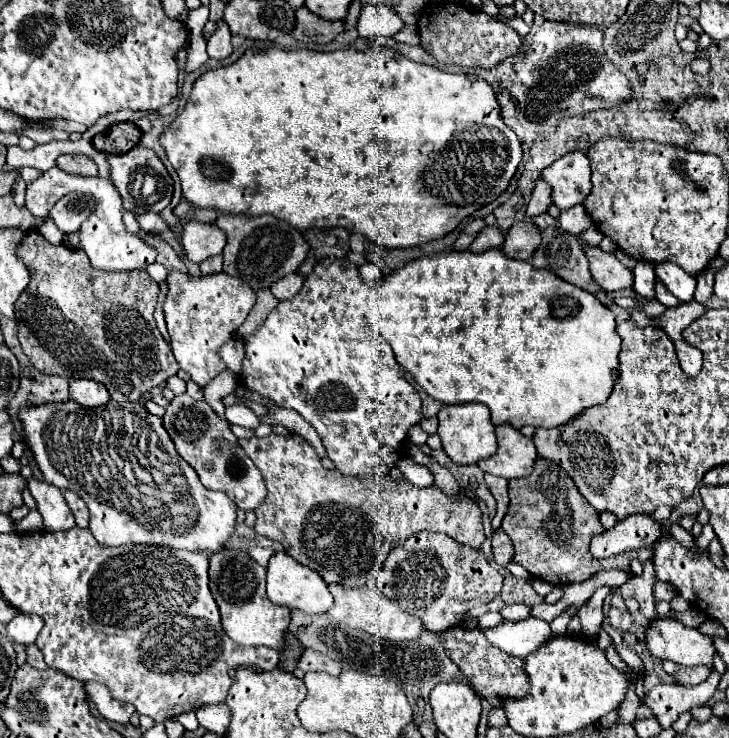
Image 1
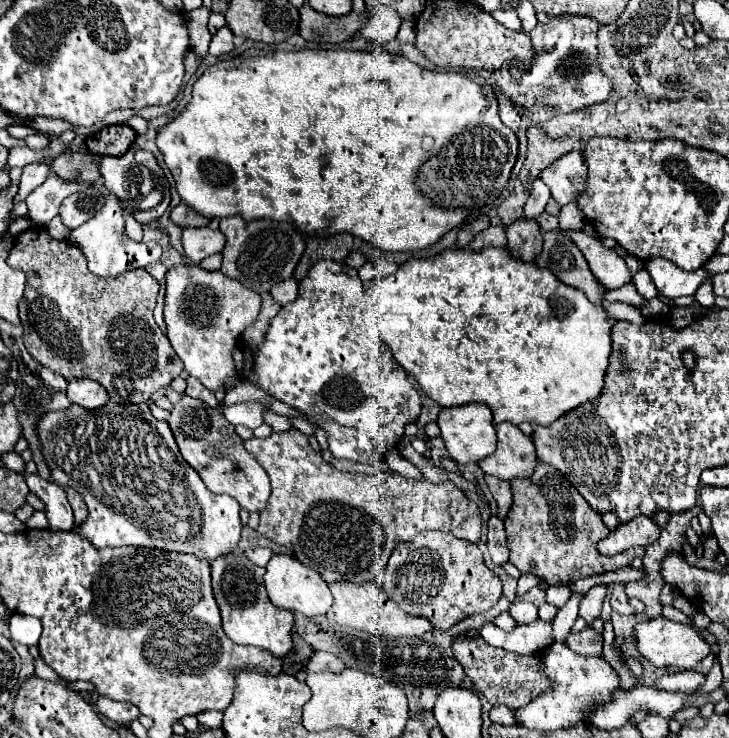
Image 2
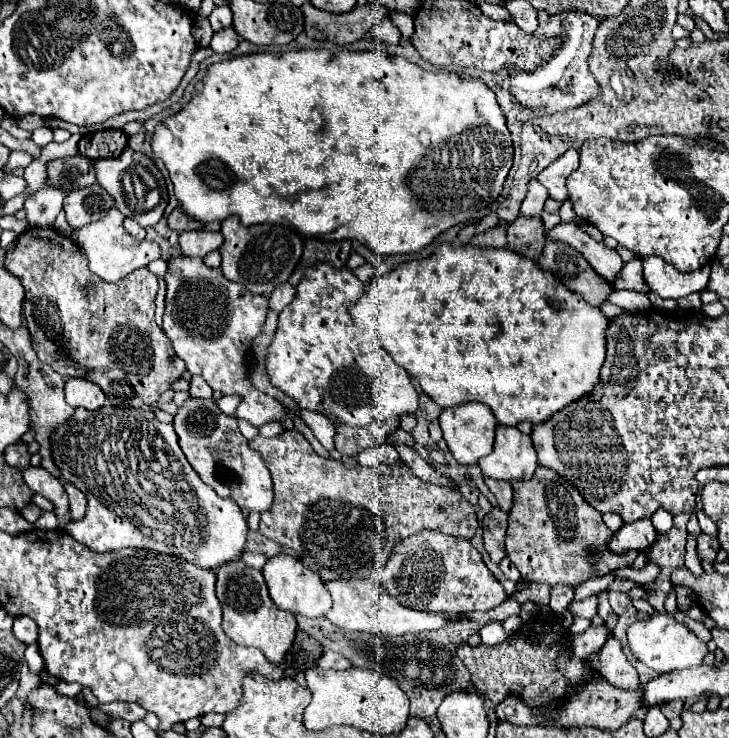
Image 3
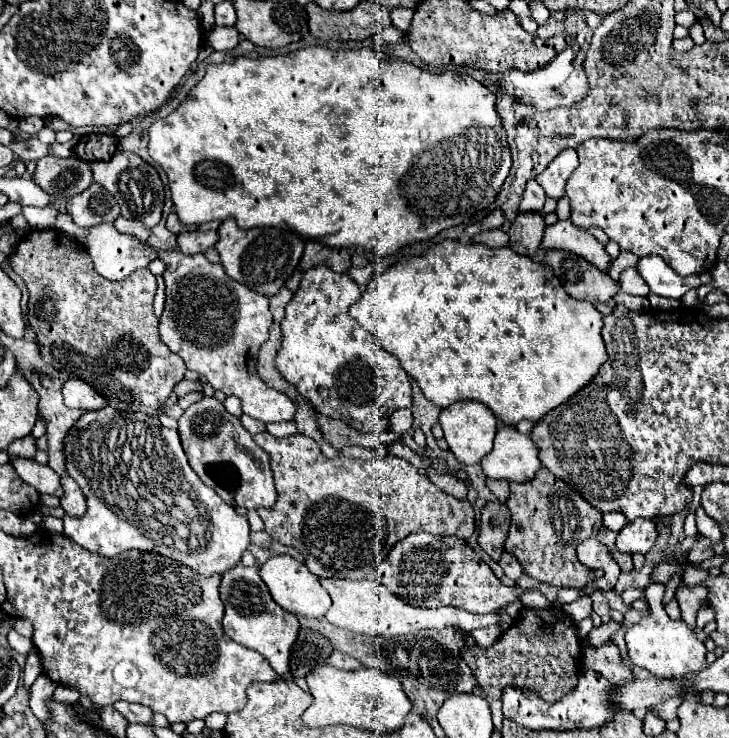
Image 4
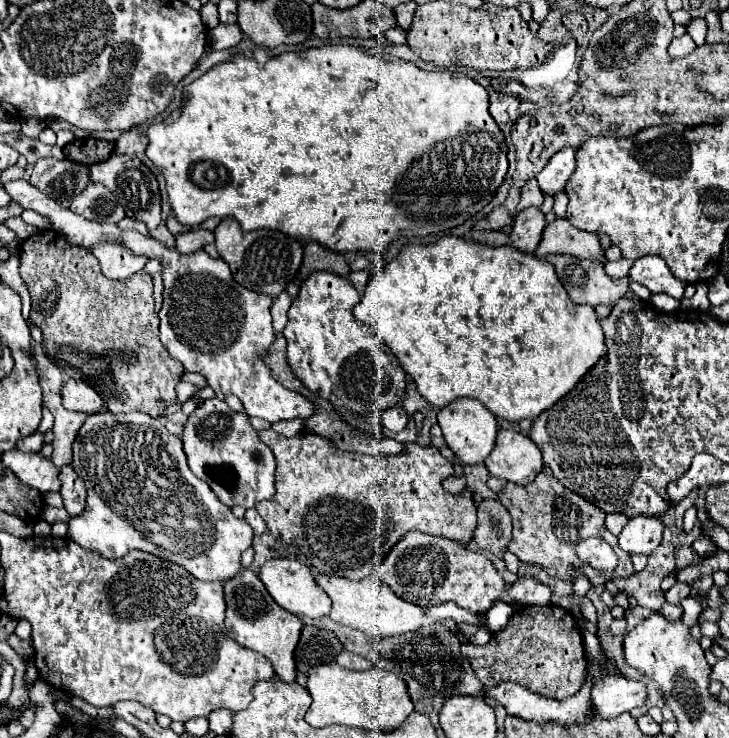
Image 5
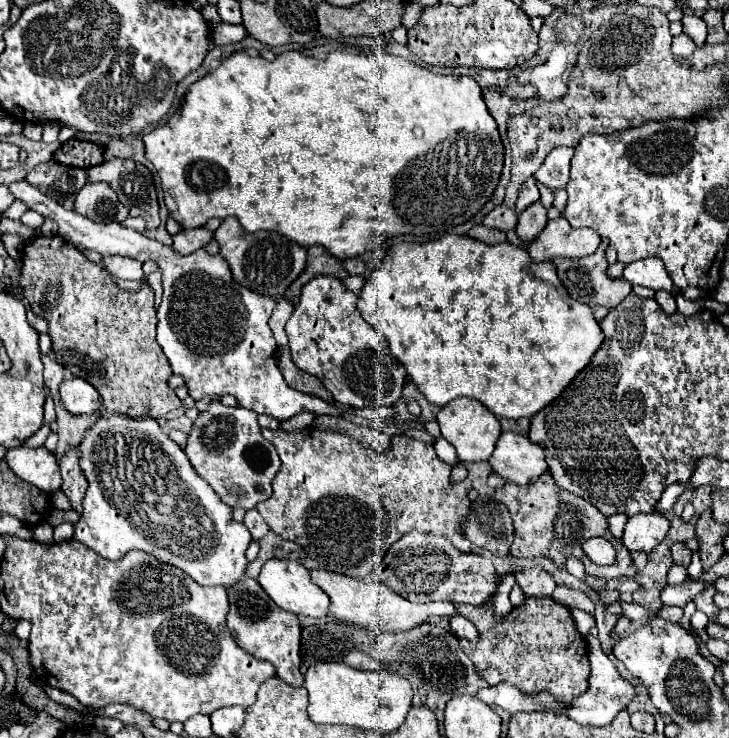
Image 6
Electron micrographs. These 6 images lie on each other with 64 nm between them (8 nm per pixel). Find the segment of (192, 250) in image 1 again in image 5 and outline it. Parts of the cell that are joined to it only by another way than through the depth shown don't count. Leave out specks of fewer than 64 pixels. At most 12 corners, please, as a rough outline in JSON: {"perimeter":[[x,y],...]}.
{"perimeter":[[192,230],[176,236],[176,250],[192,254],[212,240],[214,232]]}

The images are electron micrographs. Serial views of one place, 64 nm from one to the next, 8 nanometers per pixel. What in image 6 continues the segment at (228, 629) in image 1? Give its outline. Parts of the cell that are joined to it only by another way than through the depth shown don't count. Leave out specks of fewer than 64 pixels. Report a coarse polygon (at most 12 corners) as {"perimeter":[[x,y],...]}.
{"perimeter":[[252,578],[228,590],[238,646],[302,688],[300,620]]}

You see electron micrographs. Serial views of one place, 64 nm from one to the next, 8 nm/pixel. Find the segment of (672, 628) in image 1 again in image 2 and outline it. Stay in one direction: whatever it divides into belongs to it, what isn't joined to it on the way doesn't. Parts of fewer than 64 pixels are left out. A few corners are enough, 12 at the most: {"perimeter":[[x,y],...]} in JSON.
{"perimeter":[[668,618],[634,626],[654,666],[693,669],[710,654],[700,634]]}

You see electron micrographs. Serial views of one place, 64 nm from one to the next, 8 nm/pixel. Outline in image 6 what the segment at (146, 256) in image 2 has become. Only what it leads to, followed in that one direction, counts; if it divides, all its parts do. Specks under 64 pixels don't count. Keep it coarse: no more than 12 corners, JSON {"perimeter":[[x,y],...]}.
{"perimeter":[[106,256],[108,272],[124,280],[144,280],[142,262]]}

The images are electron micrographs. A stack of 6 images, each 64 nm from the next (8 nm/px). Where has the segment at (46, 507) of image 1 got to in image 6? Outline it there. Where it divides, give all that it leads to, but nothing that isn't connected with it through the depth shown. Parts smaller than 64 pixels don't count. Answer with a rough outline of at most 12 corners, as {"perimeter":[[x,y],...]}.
{"perimeter":[[44,446],[12,448],[6,462],[18,478],[54,492],[58,460]]}

